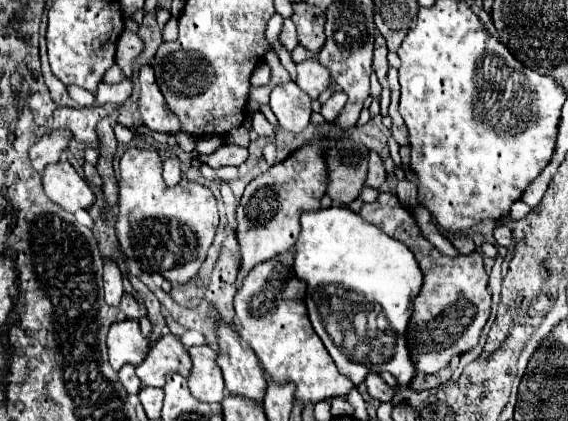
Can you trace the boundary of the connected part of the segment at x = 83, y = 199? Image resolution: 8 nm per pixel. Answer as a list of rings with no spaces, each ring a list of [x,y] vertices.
[[[59,161],[43,169],[43,189],[49,199],[53,199],[69,213],[87,209],[95,201],[91,187],[83,177],[79,177],[69,161]]]

